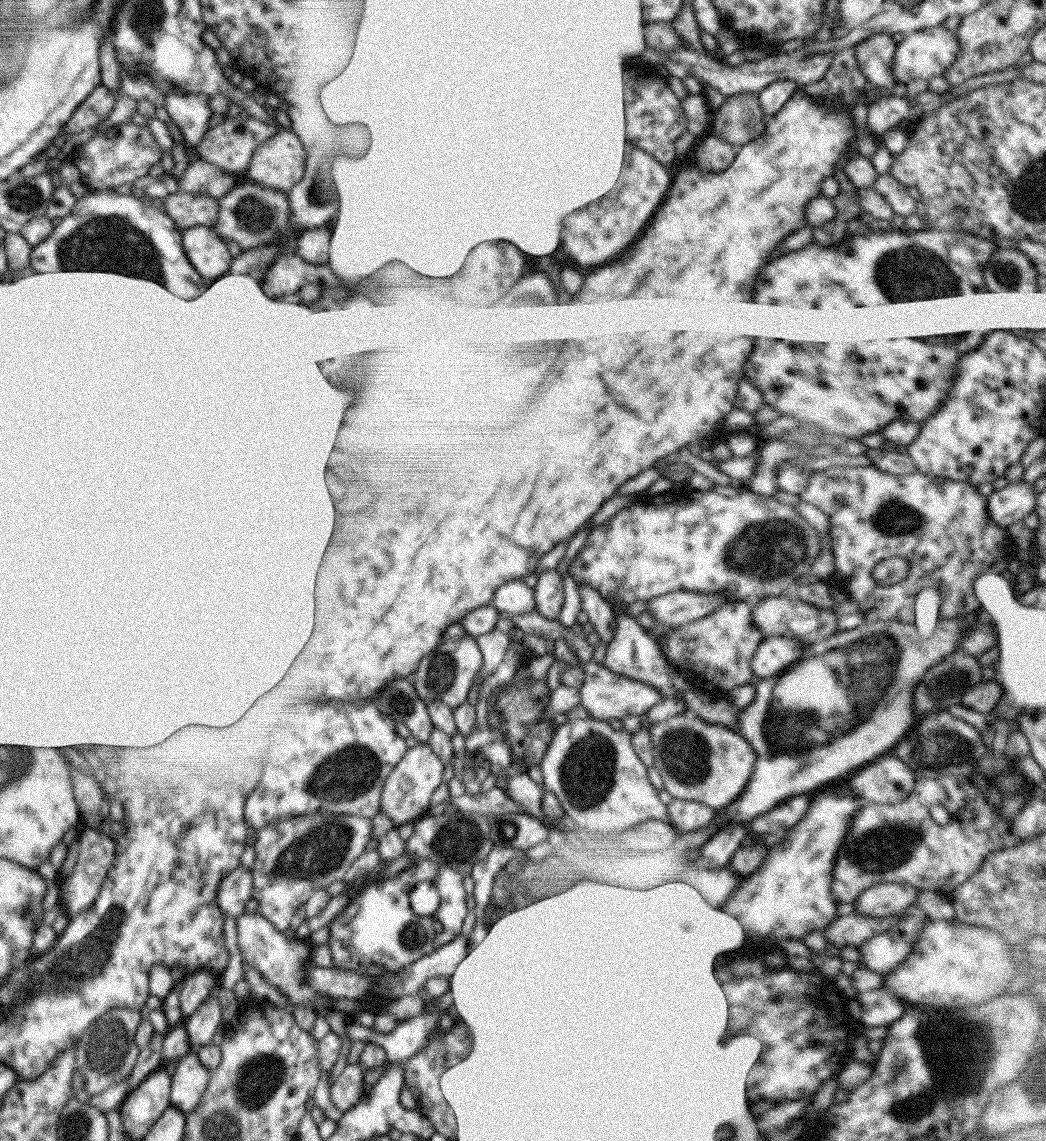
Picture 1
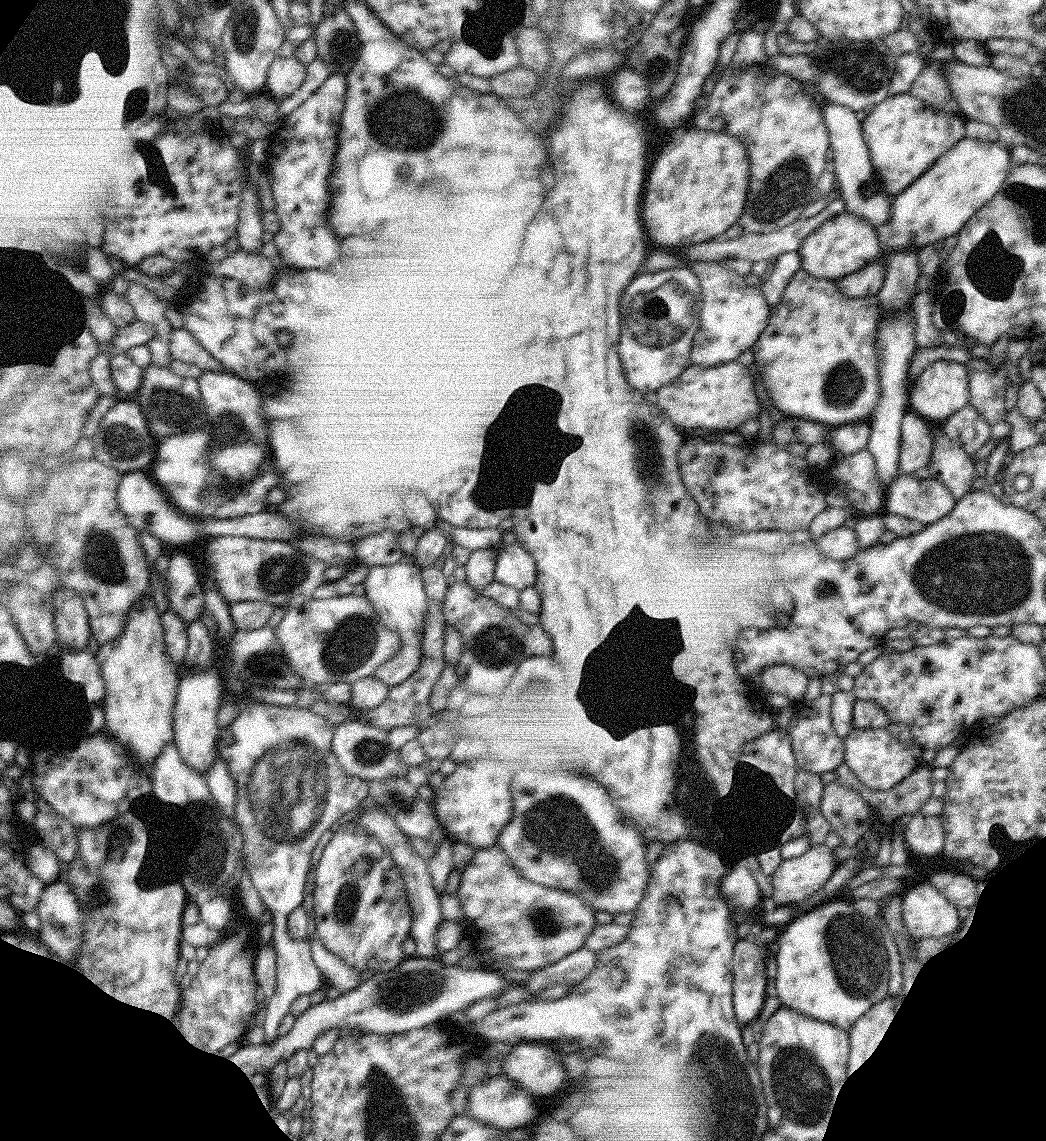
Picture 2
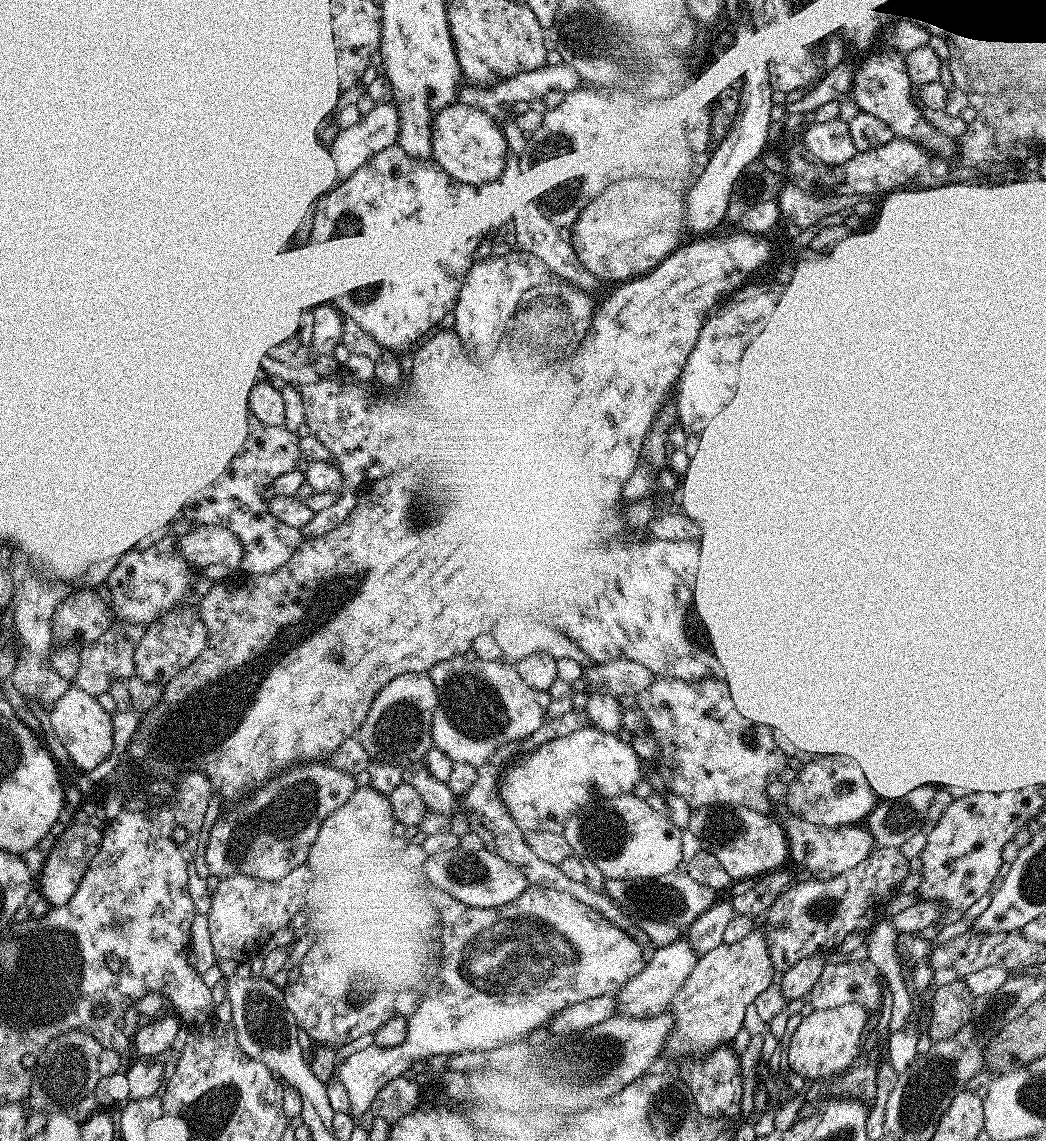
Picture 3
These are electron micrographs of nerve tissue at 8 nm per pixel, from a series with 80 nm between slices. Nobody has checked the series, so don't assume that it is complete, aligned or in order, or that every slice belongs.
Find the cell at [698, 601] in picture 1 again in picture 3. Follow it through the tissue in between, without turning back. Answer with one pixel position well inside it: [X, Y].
[613, 679]

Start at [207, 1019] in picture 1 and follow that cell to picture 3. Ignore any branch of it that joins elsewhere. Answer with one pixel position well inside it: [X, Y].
[142, 1081]

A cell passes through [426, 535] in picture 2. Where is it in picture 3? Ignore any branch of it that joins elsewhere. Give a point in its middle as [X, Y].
[604, 715]

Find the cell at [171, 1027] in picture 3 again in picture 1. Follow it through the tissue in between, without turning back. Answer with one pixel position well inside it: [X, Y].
[198, 988]

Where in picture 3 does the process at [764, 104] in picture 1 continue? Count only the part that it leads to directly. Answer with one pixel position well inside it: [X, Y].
[830, 142]

